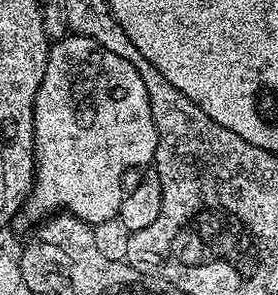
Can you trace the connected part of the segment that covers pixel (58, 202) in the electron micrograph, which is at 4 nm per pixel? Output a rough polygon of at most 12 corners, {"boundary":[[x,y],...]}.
{"boundary":[[51,45],[24,214],[118,216],[158,133],[140,72]]}

